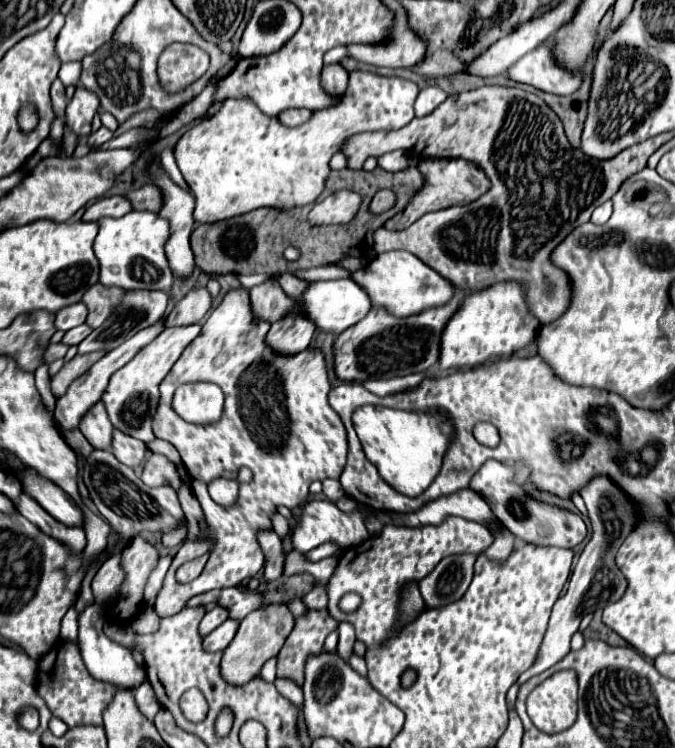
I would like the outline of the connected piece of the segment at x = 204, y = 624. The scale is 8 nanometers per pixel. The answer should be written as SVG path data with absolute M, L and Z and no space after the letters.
M215 606L215 608L209 610L209 612L203 616L203 620L199 622L199 634L201 634L201 636L207 636L207 634L213 632L219 624L223 624L227 618L229 618L227 610L221 608L221 606Z

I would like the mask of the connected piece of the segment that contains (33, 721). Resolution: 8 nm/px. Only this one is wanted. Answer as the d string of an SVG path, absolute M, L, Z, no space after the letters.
M25 707L19 715L20 725L30 732L35 731L39 725L39 714L37 710L31 707Z

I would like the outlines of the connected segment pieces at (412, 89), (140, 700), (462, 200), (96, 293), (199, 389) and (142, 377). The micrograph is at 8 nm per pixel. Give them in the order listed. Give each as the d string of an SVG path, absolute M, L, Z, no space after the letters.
M351 72L347 92L343 94L339 106L327 106L327 110L315 110L311 120L303 126L287 128L277 118L267 118L249 98L227 98L219 112L209 120L197 122L189 128L175 146L177 166L195 196L195 220L199 224L219 222L251 210L269 206L277 210L291 210L317 200L325 188L325 180L331 172L329 160L339 152L345 138L359 132L371 130L397 130L413 120L413 102L419 94L419 86L403 78L387 78L371 72Z
M149 682L141 684L141 686L135 690L135 702L137 702L139 710L145 714L147 720L153 720L155 714L159 712L159 708L161 708L159 702L157 702L157 698L155 698L155 692L151 690L151 684L149 684Z
M421 160L419 162L419 172L425 178L425 184L419 192L415 192L415 196L411 198L411 202L407 204L407 208L399 214L395 214L393 218L389 218L385 222L387 230L403 230L407 226L411 226L413 222L417 222L423 214L427 212L435 212L435 210L443 210L449 206L457 206L457 204L467 204L477 200L479 196L483 196L489 190L489 180L483 174L483 170L479 170L475 164L463 162L463 160Z
M103 284L91 286L81 298L89 310L85 324L89 324L93 330L99 328L115 312L115 306L123 300L123 294L125 290L121 288L107 288Z
M209 382L185 384L175 391L171 406L185 422L217 422L223 410L223 392Z
M199 324L185 328L167 328L163 330L163 334L159 334L159 338L155 338L155 342L149 342L139 354L135 354L135 358L131 358L131 362L127 362L127 366L119 368L111 376L111 382L103 394L103 404L107 408L113 428L143 442L151 442L155 438L151 430L151 420L159 402L159 384L167 376L175 360L181 356L187 342L191 342L191 338L195 338L199 332Z

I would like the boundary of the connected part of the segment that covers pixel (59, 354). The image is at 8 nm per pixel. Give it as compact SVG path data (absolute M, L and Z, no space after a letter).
M49 344L49 346L47 346L47 350L45 350L45 354L43 354L44 363L50 364L55 360L63 359L66 353L67 346L65 346L65 344Z

